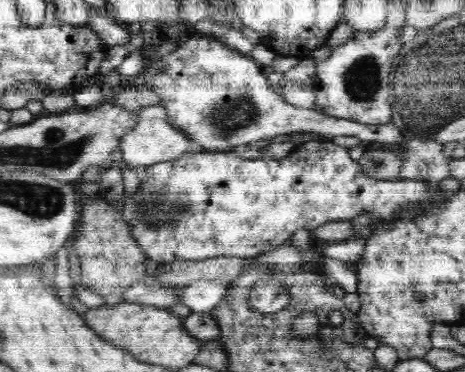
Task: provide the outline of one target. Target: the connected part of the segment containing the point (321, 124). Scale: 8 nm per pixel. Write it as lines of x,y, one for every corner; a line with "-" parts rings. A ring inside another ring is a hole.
191,38
181,44
175,54
165,56
163,62
167,68
165,74
149,80
149,86
163,96
163,106
160,108
164,108
168,124
182,132
188,140
193,138
195,144
211,152
223,152
255,140
301,130
315,132
319,136
355,136
360,140
383,144
395,144
401,140
399,129
391,122
359,124
293,106
280,94
271,92
265,80
267,74
261,74
261,68
251,55
235,51
217,40

